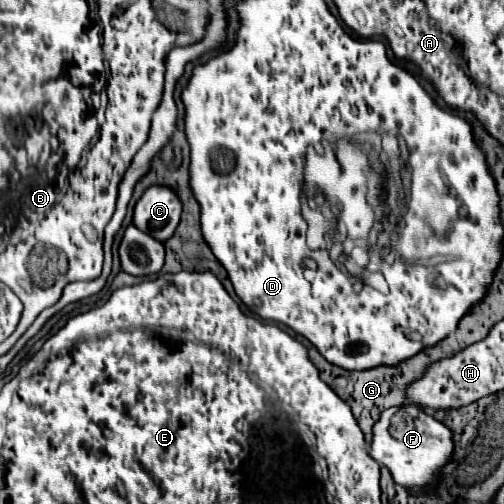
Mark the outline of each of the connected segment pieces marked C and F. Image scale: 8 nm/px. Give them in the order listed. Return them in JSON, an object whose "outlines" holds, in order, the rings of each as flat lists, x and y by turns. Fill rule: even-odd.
{"outlines":[[[150,186,134,208,134,226,166,242,178,228,182,200,170,186]],[[392,406,380,414,372,428,372,458,392,472,396,484,412,492,420,492,424,486,434,484,434,474,448,462,452,448,452,432,418,406]]]}

